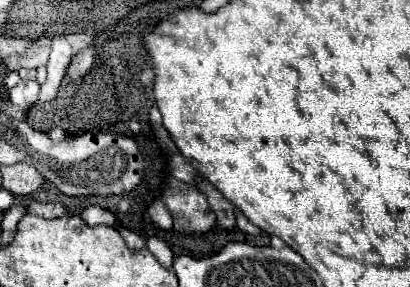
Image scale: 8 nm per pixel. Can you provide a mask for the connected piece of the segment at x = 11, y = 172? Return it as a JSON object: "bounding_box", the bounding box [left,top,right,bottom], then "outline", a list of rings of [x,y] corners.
{"bounding_box":[1,163,45,195],"outline":[[[27,163],[1,165],[1,179],[3,189],[9,191],[11,195],[29,195],[45,181],[45,177]]]}

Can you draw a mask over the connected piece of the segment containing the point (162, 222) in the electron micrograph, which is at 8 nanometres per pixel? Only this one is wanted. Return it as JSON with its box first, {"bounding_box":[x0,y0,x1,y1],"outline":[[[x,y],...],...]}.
{"bounding_box":[149,201,173,229],"outline":[[[155,201],[149,207],[149,217],[153,219],[153,223],[157,223],[161,229],[171,229],[173,221],[171,221],[171,213],[165,209],[165,205],[161,205],[161,201]]]}

